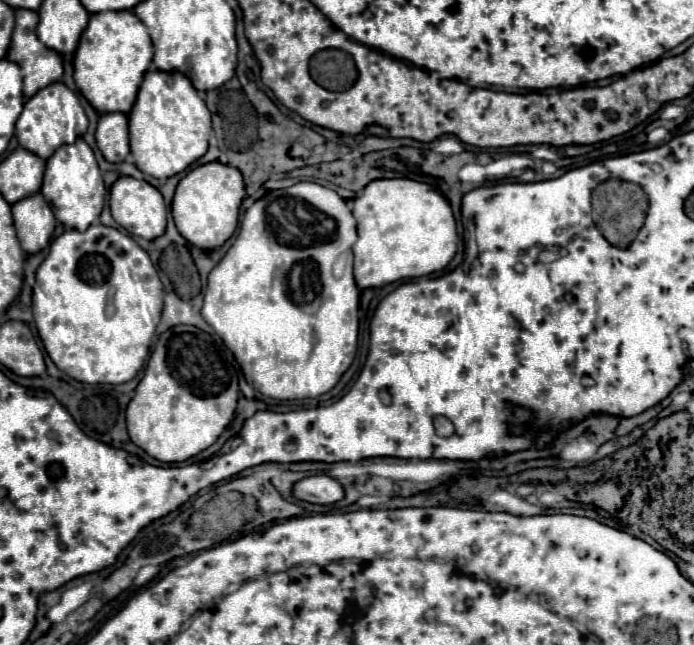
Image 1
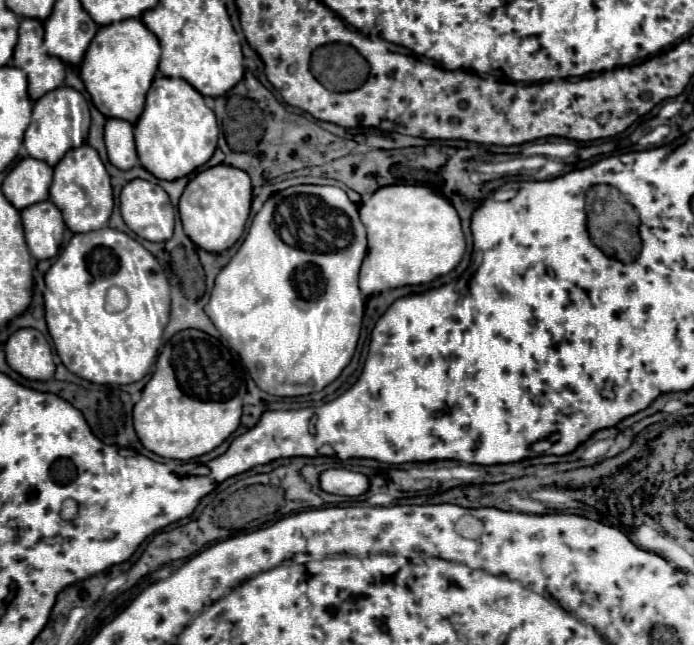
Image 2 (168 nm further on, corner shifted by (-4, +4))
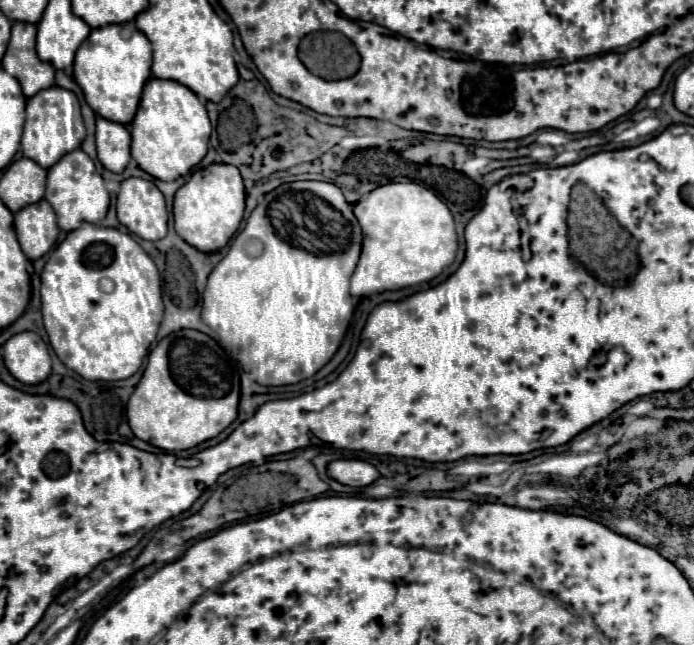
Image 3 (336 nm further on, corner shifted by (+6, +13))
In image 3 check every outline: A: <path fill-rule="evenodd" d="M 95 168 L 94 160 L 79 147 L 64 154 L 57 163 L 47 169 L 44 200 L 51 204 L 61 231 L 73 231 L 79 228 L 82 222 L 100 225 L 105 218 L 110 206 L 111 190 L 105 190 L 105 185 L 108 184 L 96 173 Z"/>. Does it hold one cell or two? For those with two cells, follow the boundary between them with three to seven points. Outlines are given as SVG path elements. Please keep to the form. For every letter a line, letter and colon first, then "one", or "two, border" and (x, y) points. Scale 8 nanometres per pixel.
A: one

